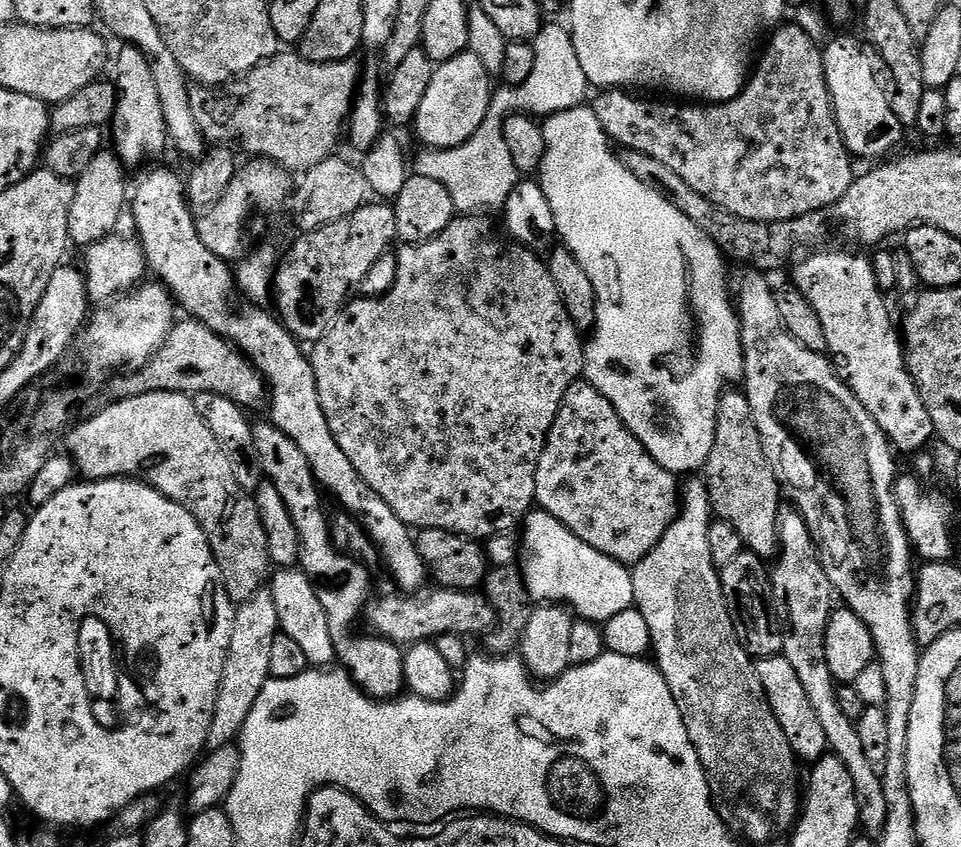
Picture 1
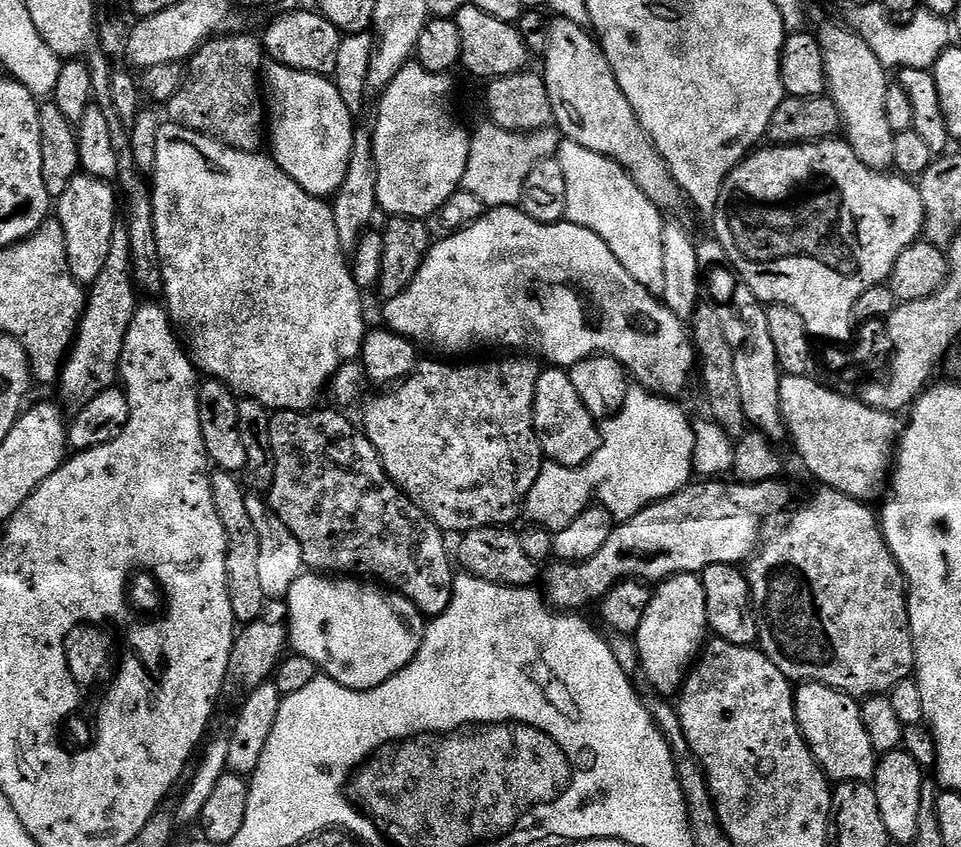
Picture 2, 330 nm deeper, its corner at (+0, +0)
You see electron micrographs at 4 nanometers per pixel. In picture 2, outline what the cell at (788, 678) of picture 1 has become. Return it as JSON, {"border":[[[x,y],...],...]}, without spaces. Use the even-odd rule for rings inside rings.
{"border":[[[800,684],[794,695],[798,726],[818,766],[828,775],[829,781],[871,781],[876,774],[878,753],[874,750],[870,734],[866,734],[866,726],[862,722],[861,701],[825,684]]]}

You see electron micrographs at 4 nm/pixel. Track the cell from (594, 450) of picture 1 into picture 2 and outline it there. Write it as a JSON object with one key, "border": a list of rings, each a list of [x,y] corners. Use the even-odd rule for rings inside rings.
{"border":[[[548,366],[541,371],[534,394],[534,426],[541,453],[563,468],[580,468],[600,445],[598,422],[582,406],[582,398],[578,398],[578,390],[574,390],[574,382],[563,368]]]}

